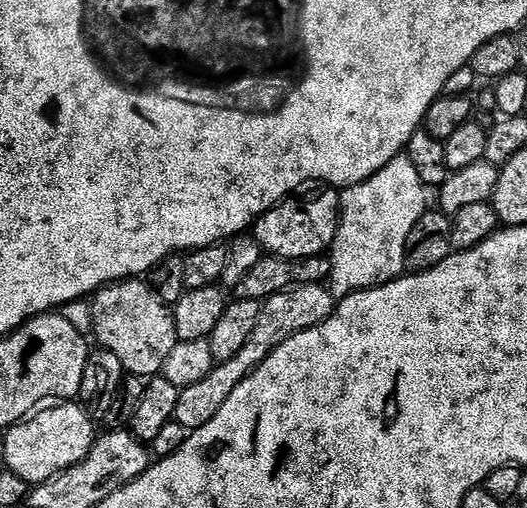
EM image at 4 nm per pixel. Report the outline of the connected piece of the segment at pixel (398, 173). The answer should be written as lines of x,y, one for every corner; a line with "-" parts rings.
407,155
391,159
371,179
351,185
341,193
341,222
333,240
331,275
327,282
334,298
385,285
406,272
405,248
412,228
427,210
425,193
427,187

